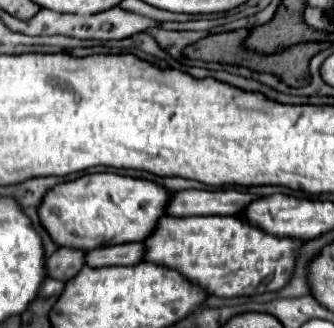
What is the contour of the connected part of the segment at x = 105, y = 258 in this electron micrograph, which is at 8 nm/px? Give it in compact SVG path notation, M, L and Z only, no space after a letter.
M143 242L95 248L95 250L87 252L87 264L93 266L93 268L101 268L101 266L133 266L133 264L143 262L145 252L147 252L147 248L145 248Z

